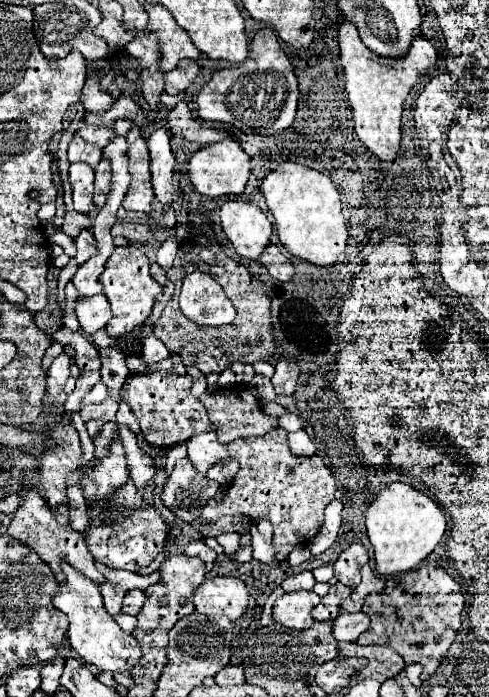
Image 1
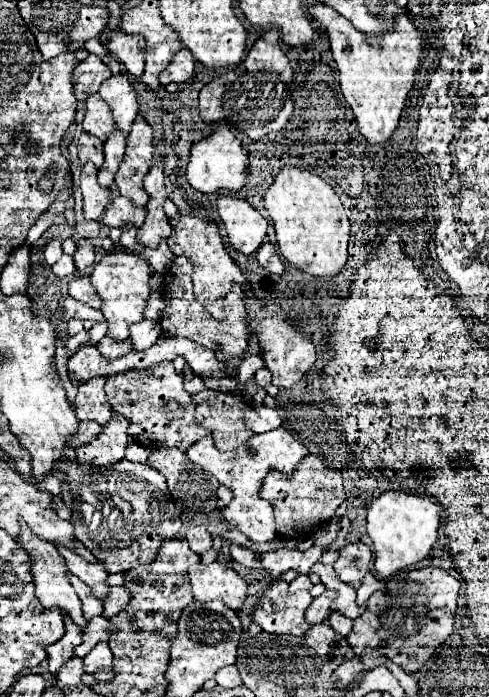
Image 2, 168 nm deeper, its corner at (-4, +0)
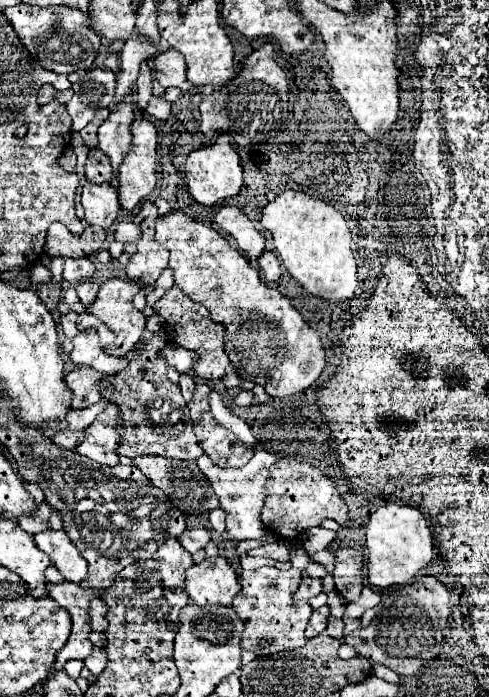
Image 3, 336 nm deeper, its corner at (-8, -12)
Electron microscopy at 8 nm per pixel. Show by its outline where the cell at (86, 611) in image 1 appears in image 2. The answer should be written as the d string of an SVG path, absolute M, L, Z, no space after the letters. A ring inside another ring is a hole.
M22 524L22 530L20 530L20 536L18 536L18 544L20 548L24 548L30 556L32 556L32 574L34 574L34 580L36 580L36 598L40 600L40 604L44 608L52 608L52 606L58 606L64 614L68 614L72 618L72 622L82 630L86 632L88 630L88 620L84 618L82 614L82 602L78 598L78 594L74 592L72 584L70 584L70 572L64 564L64 558L60 556L58 548L46 540L40 540L36 534L30 532L30 528L26 524Z

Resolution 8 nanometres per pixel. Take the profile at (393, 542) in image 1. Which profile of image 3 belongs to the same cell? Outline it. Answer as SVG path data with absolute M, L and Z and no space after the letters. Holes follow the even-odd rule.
M384 504L380 506L366 524L366 548L368 548L368 584L376 588L410 584L414 576L432 560L434 544L432 532L426 518L410 506Z

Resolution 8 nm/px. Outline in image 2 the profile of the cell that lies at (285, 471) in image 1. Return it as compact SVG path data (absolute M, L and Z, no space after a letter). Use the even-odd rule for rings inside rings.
M320 456L304 458L292 474L282 474L270 470L266 475L260 496L267 500L274 508L276 516L276 532L282 538L296 538L306 540L310 534L324 522L328 522L336 508L346 500L346 492L342 486L342 476L328 468Z

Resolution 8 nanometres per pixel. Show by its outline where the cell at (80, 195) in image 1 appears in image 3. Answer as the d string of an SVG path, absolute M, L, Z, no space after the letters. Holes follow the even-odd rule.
M86 182L82 188L82 206L88 224L108 228L114 224L120 210L118 192L110 182L102 182L102 184Z

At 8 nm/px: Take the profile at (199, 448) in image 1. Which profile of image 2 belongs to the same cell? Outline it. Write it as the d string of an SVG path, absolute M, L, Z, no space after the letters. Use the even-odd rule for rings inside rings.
M276 428L266 434L256 434L252 436L246 444L232 452L220 452L212 444L212 436L198 440L186 450L186 456L194 462L200 464L206 472L210 472L220 484L228 486L234 492L234 500L226 506L226 520L232 524L238 524L240 530L252 540L252 542L268 542L276 538L276 520L272 506L260 498L260 486L262 480L268 472L268 468L276 468L280 472L292 472L294 466L308 456L308 450L302 442L294 438L294 434L286 428Z

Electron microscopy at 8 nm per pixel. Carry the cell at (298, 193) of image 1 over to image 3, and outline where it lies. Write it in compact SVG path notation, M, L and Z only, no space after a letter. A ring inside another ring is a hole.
M285 189L262 210L260 224L272 236L276 252L282 256L288 272L308 294L330 302L348 302L354 296L356 274L350 230L334 206L302 191Z

